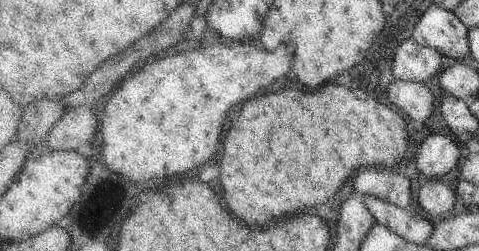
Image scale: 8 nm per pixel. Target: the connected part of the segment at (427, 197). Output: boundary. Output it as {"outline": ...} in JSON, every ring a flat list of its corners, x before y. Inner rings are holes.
{"outline":[[435,178,420,187,418,196,417,201,425,212,443,218,447,217,447,211,453,211,457,199,455,193,445,183,441,183,441,179]]}

